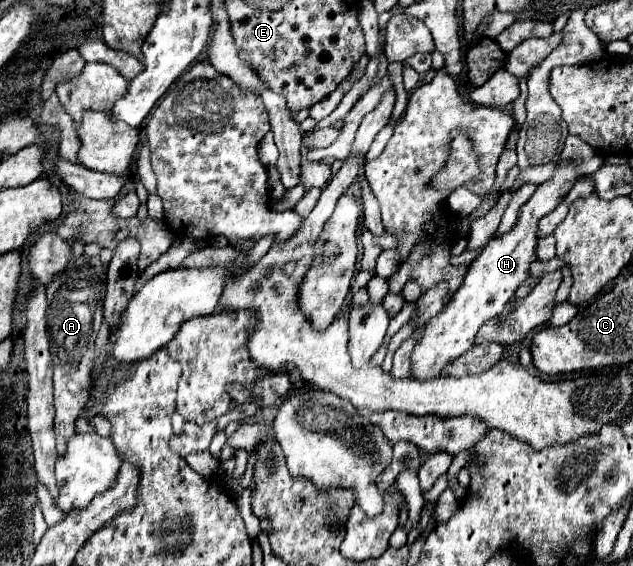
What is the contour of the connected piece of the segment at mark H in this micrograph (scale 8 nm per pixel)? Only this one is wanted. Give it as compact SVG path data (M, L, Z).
M567 162L565 166L557 166L553 178L541 184L539 190L531 196L531 200L521 206L515 226L507 234L503 234L501 238L493 238L489 246L485 246L481 256L469 266L465 282L457 290L453 300L445 306L445 310L437 318L431 318L421 330L421 338L413 350L413 368L411 368L413 378L421 378L421 380L435 378L447 362L461 356L465 350L473 346L477 330L487 320L501 314L501 310L505 308L517 286L527 278L531 262L537 260L535 246L537 246L539 220L557 208L561 194L569 192L575 180L577 180L577 168L573 162Z

